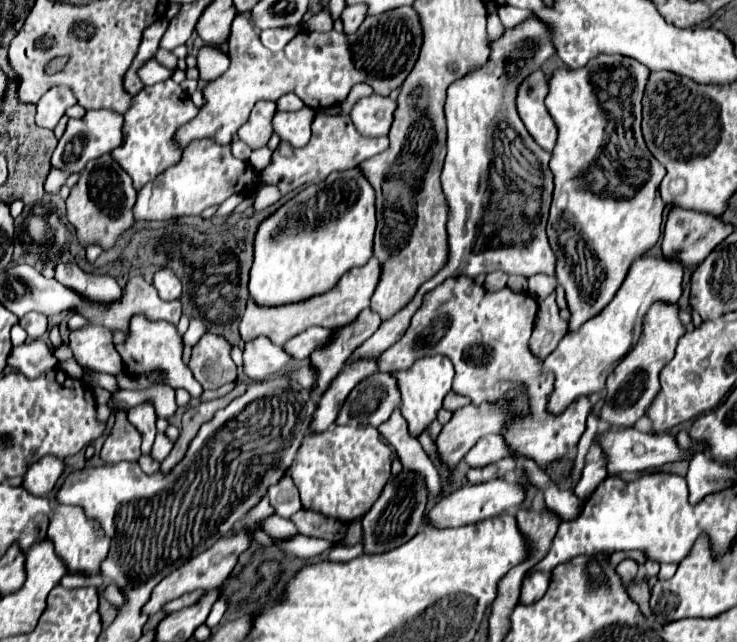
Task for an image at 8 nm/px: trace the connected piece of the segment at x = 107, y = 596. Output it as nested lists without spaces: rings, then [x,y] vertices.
[[[108,584],[102,592],[100,592],[102,596],[104,596],[104,600],[108,600],[112,606],[118,606],[118,604],[122,604],[122,600],[124,600],[124,596],[122,596],[122,592],[118,592],[118,588],[114,588],[112,584]]]

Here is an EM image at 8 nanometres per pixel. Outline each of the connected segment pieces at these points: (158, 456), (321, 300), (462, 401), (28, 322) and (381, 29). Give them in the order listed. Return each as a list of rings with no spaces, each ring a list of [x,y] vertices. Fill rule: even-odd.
[[[158,434],[156,440],[154,440],[154,446],[152,446],[150,456],[152,456],[154,460],[164,460],[164,458],[170,454],[170,448],[172,448],[172,442],[170,442],[164,434]]]
[[[370,258],[364,266],[352,268],[350,272],[346,272],[346,276],[342,276],[342,280],[330,292],[320,294],[320,296],[312,296],[308,300],[300,300],[300,302],[284,304],[284,306],[260,306],[252,298],[248,298],[246,312],[244,312],[242,322],[238,326],[240,336],[244,342],[252,340],[256,336],[266,336],[272,340],[272,344],[284,346],[290,338],[294,338],[296,334],[304,332],[310,326],[340,328],[344,324],[350,324],[352,320],[356,320],[356,316],[364,308],[370,306],[370,296],[374,294],[374,286],[378,284],[378,276],[380,276],[380,264],[378,264],[378,260]]]
[[[448,392],[446,398],[444,398],[444,404],[442,404],[442,406],[444,406],[446,410],[454,412],[454,410],[466,406],[466,404],[470,404],[470,400],[466,400],[464,396],[460,396],[460,394],[456,394],[456,392]]]
[[[28,312],[26,316],[22,316],[22,320],[18,322],[26,332],[30,340],[38,340],[48,332],[48,322],[46,316],[38,314],[38,312]]]
[[[412,6],[368,16],[360,26],[360,38],[346,40],[344,34],[336,32],[330,32],[327,36],[325,38],[325,34],[303,30],[294,36],[284,50],[270,52],[262,46],[258,28],[250,22],[250,18],[244,14],[236,16],[232,22],[232,36],[228,40],[230,66],[220,78],[208,82],[204,88],[206,106],[200,108],[198,116],[190,124],[184,124],[176,132],[174,142],[182,144],[182,148],[194,138],[214,138],[218,144],[230,144],[232,136],[248,120],[248,114],[258,100],[276,102],[288,92],[296,94],[304,106],[312,110],[342,104],[352,86],[360,82],[370,84],[374,94],[388,96],[392,90],[402,86],[422,48],[422,26]],[[396,30],[398,40],[394,40]]]

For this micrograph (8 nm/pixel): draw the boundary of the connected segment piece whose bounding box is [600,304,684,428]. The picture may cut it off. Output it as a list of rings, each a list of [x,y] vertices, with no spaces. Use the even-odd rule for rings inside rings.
[[[654,304],[654,308],[646,312],[642,320],[642,336],[638,344],[606,380],[606,398],[604,398],[604,406],[600,408],[602,422],[606,422],[608,426],[630,428],[646,414],[646,408],[652,404],[654,394],[658,394],[660,388],[658,376],[662,368],[674,358],[678,336],[682,336],[682,332],[684,326],[678,320],[676,304]]]

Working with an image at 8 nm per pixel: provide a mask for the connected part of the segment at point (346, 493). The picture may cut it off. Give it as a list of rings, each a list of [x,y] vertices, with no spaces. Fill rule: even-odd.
[[[332,424],[324,432],[310,432],[306,440],[302,442],[296,462],[290,470],[290,476],[300,492],[300,502],[304,508],[318,510],[328,518],[352,522],[358,516],[364,516],[370,510],[370,504],[378,500],[382,494],[388,478],[390,478],[390,464],[392,464],[392,450],[390,446],[378,436],[376,428],[350,428],[350,426],[338,426]]]

